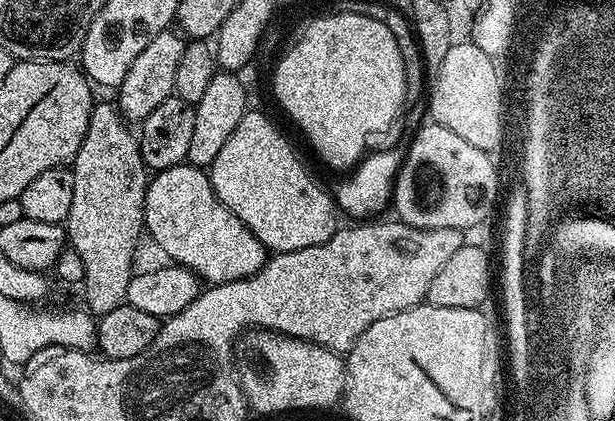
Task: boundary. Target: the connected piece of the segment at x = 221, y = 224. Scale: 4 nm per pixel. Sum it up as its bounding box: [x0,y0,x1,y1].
[144,163,268,285]

